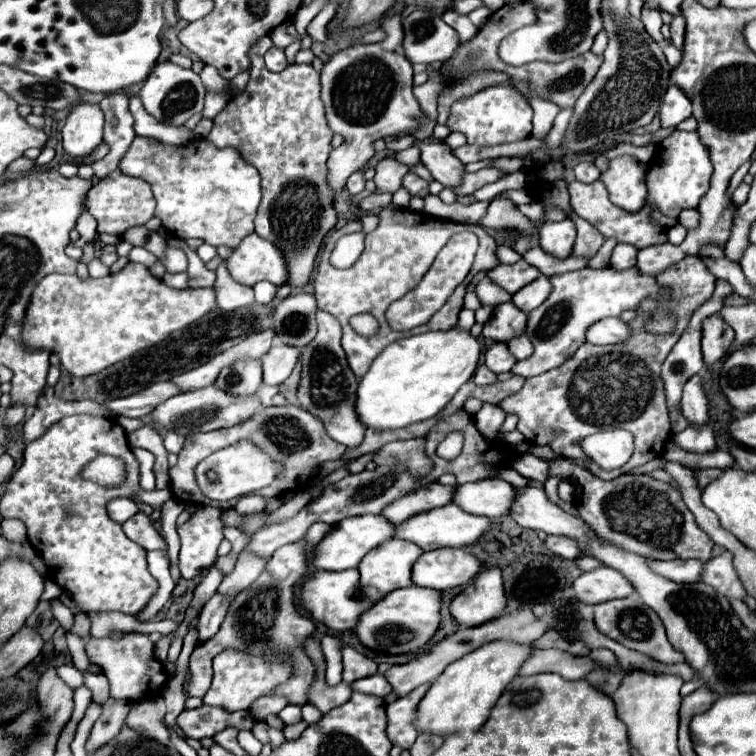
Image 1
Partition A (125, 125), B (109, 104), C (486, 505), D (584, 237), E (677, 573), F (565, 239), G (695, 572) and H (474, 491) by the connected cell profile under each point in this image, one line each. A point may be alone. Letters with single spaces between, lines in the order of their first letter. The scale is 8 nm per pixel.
A B
C H
D
E G
F

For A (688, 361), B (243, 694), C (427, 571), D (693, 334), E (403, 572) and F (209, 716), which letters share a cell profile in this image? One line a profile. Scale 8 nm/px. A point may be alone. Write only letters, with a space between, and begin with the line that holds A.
A D
B
C
E
F

